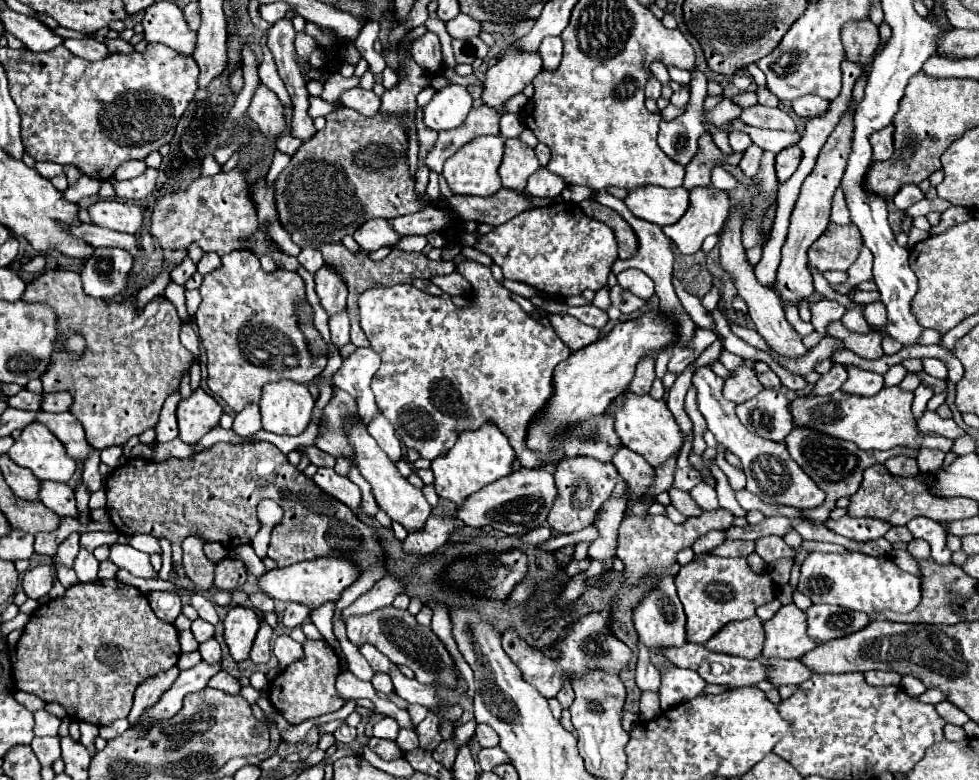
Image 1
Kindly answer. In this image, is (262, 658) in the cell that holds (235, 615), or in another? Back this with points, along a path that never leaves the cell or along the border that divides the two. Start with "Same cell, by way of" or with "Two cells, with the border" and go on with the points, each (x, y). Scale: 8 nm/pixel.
Two cells, with the border (250, 659), (250, 653), (257, 632), (259, 631), (261, 620)

